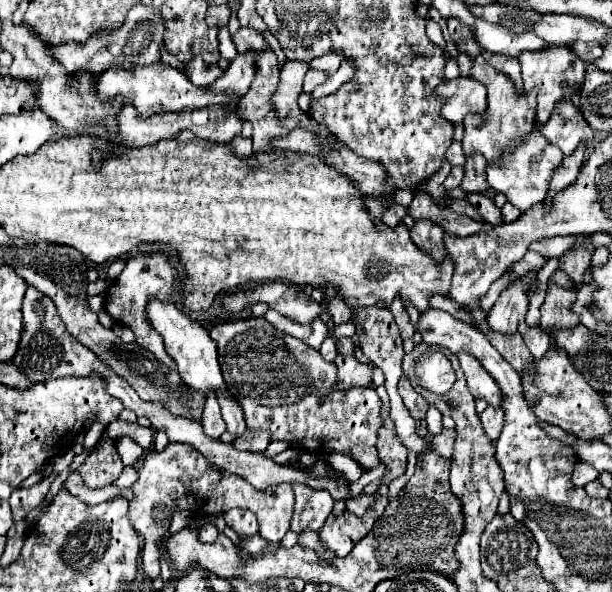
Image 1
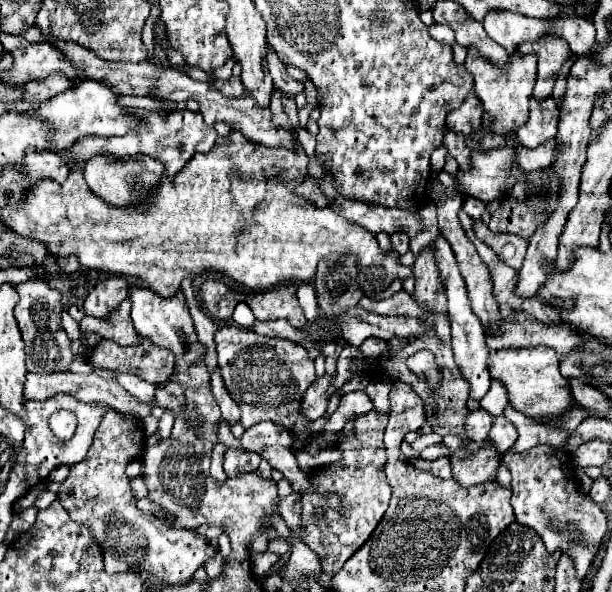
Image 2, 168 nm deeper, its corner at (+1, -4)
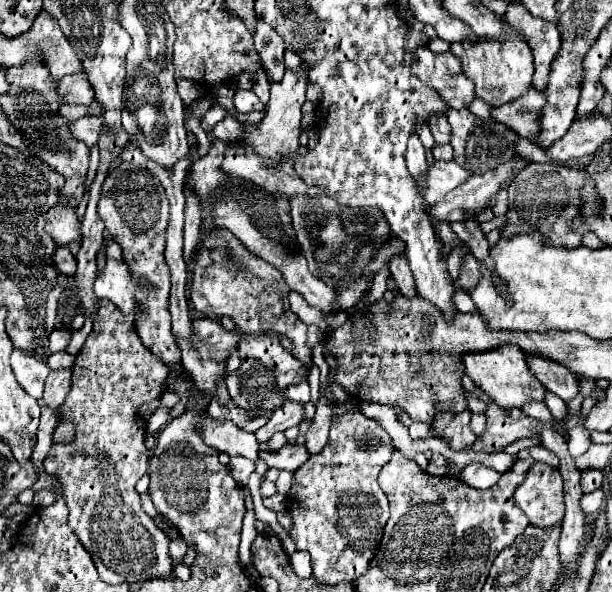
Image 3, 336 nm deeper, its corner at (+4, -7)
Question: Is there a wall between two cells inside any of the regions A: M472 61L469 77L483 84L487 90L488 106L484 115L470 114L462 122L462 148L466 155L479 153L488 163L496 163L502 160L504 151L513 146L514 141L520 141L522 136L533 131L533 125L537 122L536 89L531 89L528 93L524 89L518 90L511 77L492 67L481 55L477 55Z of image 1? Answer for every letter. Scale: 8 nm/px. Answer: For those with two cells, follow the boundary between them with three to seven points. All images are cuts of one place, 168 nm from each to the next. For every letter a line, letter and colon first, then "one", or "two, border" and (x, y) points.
A: one

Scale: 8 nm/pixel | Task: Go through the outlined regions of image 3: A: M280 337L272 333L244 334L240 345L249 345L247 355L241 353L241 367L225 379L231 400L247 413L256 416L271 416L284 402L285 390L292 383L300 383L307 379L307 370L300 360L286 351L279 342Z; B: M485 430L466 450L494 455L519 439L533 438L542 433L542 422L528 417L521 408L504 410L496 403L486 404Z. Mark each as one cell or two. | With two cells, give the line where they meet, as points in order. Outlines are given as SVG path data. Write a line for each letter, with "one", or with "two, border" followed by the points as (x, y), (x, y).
A: one
B: one

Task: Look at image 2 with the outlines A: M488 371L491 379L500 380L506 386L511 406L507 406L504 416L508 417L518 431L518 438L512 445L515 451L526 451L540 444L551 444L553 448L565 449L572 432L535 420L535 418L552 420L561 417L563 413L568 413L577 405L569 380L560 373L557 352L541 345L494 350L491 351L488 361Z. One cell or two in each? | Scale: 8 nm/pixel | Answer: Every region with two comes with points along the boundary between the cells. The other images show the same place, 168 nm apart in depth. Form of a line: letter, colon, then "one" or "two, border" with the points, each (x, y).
A: two, border (510, 407), (522, 413), (534, 419)

